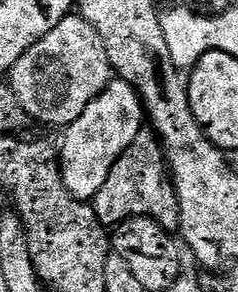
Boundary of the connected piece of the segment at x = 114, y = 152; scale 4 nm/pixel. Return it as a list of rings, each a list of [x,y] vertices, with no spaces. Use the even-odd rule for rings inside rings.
[[[111,80],[110,86],[104,90],[70,125],[65,126],[66,138],[60,144],[60,164],[64,187],[72,191],[78,201],[93,202],[94,197],[104,187],[104,179],[108,179],[108,171],[124,155],[128,143],[136,139],[136,135],[144,128],[144,110],[138,93],[127,81]]]

